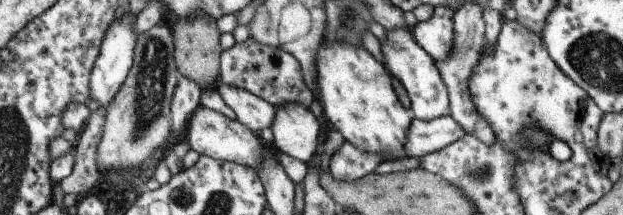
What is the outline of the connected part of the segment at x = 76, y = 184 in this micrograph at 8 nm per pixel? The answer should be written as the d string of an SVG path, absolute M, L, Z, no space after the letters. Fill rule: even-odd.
M98 106L95 110L90 110L85 125L78 132L73 146L73 168L68 177L59 181L64 196L84 196L101 180L95 165L95 153L101 138L106 108L107 106Z

